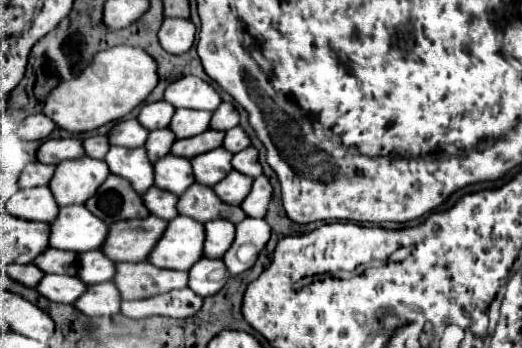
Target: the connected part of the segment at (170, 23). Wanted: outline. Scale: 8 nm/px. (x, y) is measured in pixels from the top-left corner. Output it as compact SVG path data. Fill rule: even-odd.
M165 18L159 30L159 38L167 52L183 54L195 42L195 24L189 18Z

